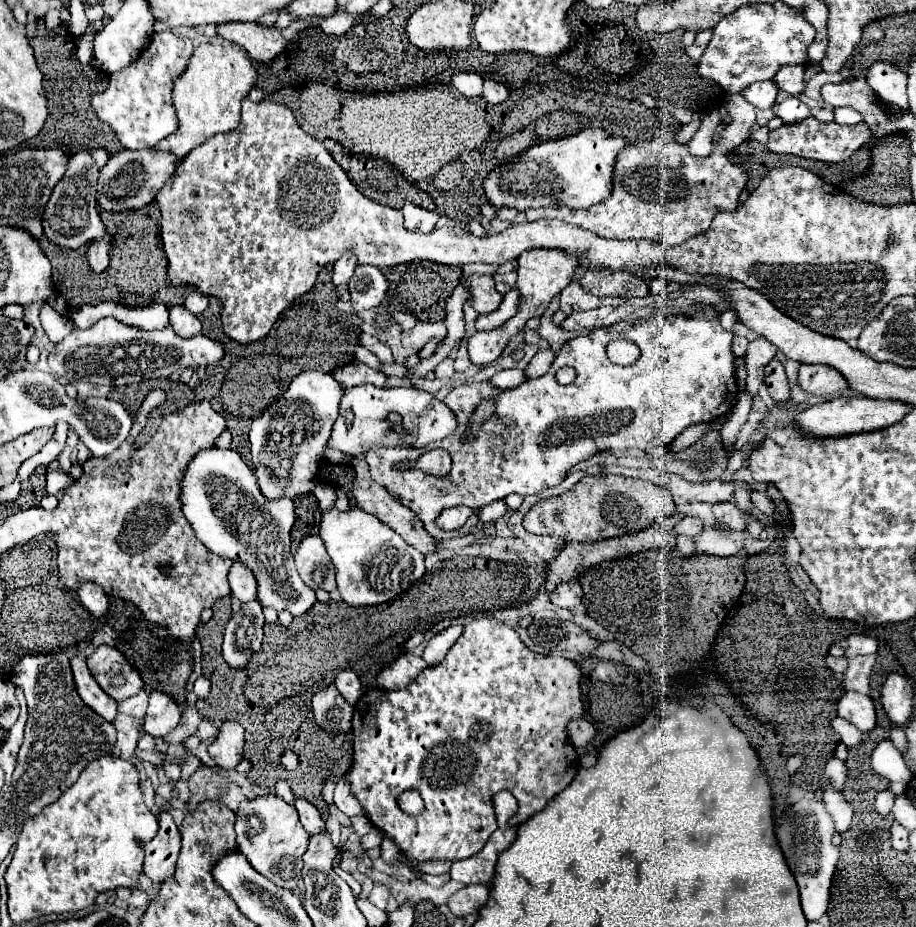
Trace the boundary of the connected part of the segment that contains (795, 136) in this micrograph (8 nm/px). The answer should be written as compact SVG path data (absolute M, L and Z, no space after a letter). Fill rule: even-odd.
M806 118L804 122L772 130L766 146L770 152L776 154L794 154L794 156L814 158L822 162L842 162L850 158L858 148L862 148L868 140L870 140L870 128L866 126L866 122L858 122L854 126L840 126L836 122L824 124L816 118Z

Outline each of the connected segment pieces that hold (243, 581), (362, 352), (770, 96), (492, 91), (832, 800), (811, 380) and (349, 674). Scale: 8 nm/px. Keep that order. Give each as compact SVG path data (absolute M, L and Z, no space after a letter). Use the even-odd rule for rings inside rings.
M232 564L230 574L228 574L228 582L230 582L230 590L232 594L242 602L252 602L256 598L256 582L254 582L254 574L242 566L242 564Z
M358 346L358 348L356 348L356 358L358 358L360 362L364 362L364 364L368 364L370 368L382 368L382 362L378 360L378 356L376 356L374 352L370 352L370 350L366 350L364 346Z
M772 80L766 82L754 82L742 90L742 96L746 102L750 102L754 108L772 108L776 102L778 88Z
M492 78L484 80L484 94L482 94L482 98L486 102L490 102L490 104L502 104L502 102L508 100L508 96L510 96L510 92L508 92L508 88L504 84L494 82Z
M828 786L824 792L822 792L822 800L824 800L824 806L826 810L830 812L830 816L834 818L836 822L836 830L838 832L846 832L850 828L850 822L852 822L852 804L846 800L844 792L834 788L834 786Z
M812 364L800 366L798 384L804 392L816 396L836 394L848 388L848 382L842 378L842 374L838 374L838 370L830 366L812 366Z
M342 670L338 676L336 676L336 688L340 690L340 694L350 702L350 704L356 704L358 698L362 696L362 684L360 684L360 678L354 670Z

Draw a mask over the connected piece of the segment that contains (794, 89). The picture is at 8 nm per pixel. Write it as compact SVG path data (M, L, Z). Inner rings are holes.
M782 66L773 81L783 91L796 96L804 91L804 66Z

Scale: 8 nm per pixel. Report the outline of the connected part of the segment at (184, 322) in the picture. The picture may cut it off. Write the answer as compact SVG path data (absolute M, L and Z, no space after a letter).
M184 306L170 308L170 324L172 324L174 332L182 338L192 338L202 332L200 320L194 314L190 314Z

